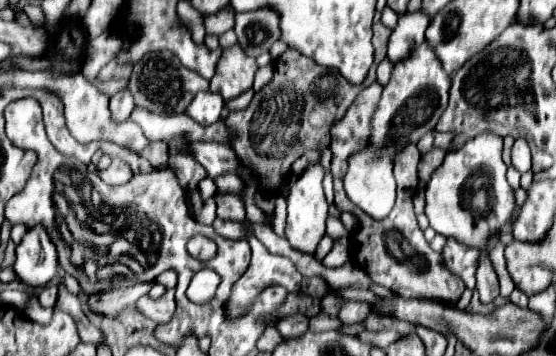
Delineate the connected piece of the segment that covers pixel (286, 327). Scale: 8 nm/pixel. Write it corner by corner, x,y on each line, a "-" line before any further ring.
294,315
294,317
284,317
278,325
276,325
278,333
282,337
298,337
302,333
308,331
308,319
302,315

